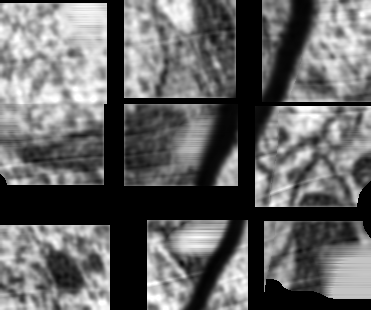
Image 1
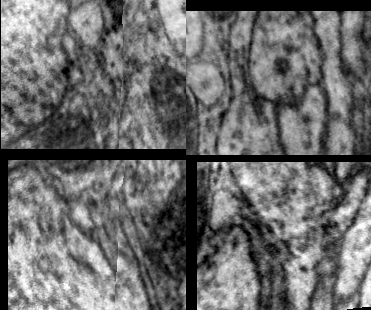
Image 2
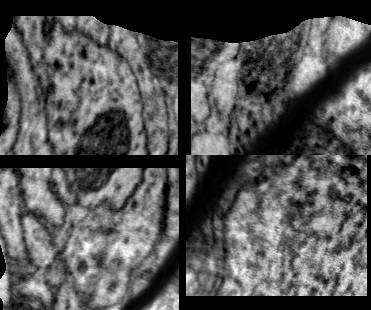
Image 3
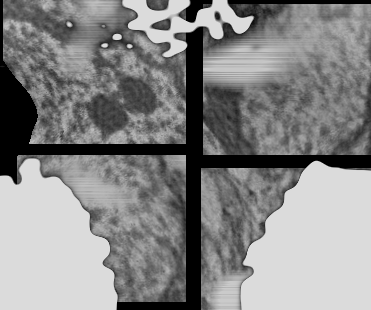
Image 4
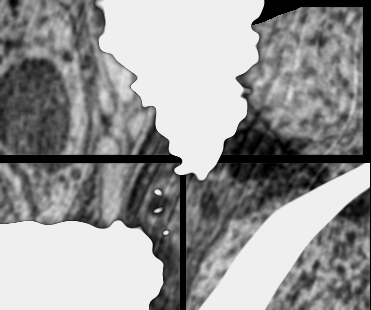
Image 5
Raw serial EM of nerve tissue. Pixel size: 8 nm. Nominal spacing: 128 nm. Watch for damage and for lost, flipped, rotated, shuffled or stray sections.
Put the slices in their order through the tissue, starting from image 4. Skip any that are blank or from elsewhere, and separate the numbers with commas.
4, 1, 5, 3, 2

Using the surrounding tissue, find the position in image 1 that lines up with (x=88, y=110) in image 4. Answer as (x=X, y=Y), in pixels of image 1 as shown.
(x=48, y=268)

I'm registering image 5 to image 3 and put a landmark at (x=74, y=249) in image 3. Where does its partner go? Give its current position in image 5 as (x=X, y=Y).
(x=28, y=215)

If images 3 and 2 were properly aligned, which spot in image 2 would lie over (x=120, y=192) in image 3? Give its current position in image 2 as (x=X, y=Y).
(x=263, y=121)

